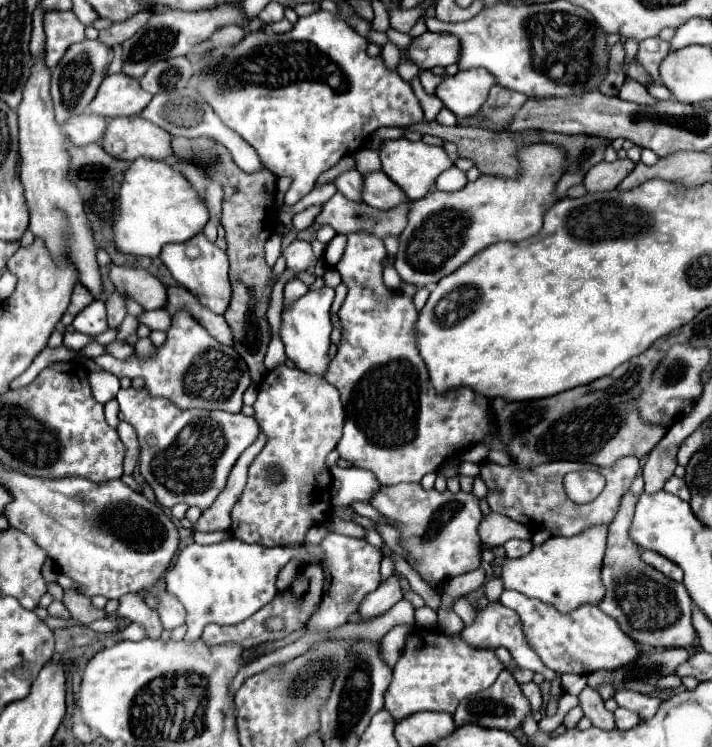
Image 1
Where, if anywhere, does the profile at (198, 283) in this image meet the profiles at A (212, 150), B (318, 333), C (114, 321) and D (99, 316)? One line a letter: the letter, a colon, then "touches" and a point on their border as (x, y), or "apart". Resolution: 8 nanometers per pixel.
A: touches (229, 281)
B: apart
C: apart
D: apart

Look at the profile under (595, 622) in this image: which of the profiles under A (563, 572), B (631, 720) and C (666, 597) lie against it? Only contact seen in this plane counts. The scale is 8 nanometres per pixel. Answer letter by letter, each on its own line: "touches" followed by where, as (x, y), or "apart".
A: touches (549, 603)
B: apart
C: touches (619, 626)

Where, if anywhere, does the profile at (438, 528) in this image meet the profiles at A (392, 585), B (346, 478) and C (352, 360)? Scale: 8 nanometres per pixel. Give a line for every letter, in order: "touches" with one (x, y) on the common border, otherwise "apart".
A: apart
B: touches (374, 493)
C: touches (400, 483)

